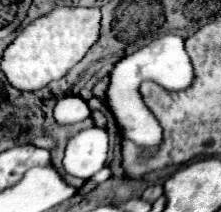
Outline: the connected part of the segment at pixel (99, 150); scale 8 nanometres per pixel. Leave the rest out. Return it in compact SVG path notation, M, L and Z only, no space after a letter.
M91 126L67 140L63 166L69 174L87 180L97 170L105 168L105 160L107 160L107 134L103 128Z

